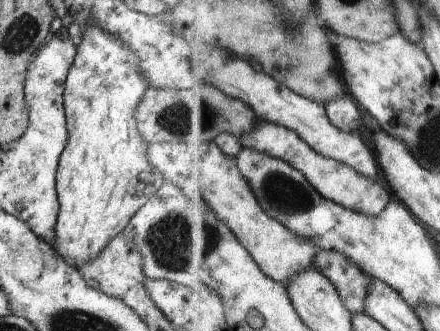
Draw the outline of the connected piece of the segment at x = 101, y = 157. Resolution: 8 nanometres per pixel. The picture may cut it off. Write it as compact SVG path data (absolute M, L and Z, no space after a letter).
M90 25L83 30L74 64L65 79L64 113L68 139L56 170L59 210L51 246L77 270L93 262L107 244L123 232L133 215L159 190L164 180L161 174L153 174L153 168L147 164L147 142L141 136L135 118L137 104L147 90L139 66L137 55L129 47L109 32Z

